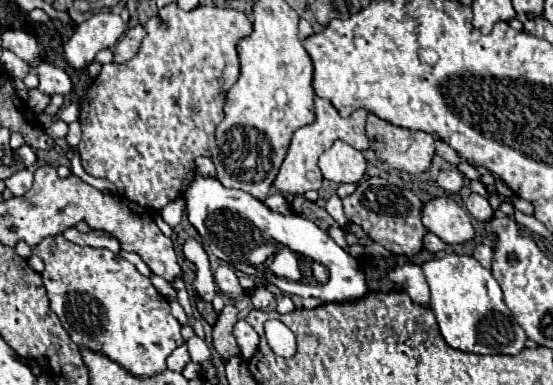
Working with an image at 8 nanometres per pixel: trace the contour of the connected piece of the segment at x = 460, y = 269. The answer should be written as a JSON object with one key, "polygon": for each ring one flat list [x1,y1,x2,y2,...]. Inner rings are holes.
{"polygon":[[447,254,423,264,423,274,431,288,431,310,435,312,439,332,445,342,461,352,473,354,509,354,515,356,525,348,525,332,503,304,503,292,493,274,473,256]]}

